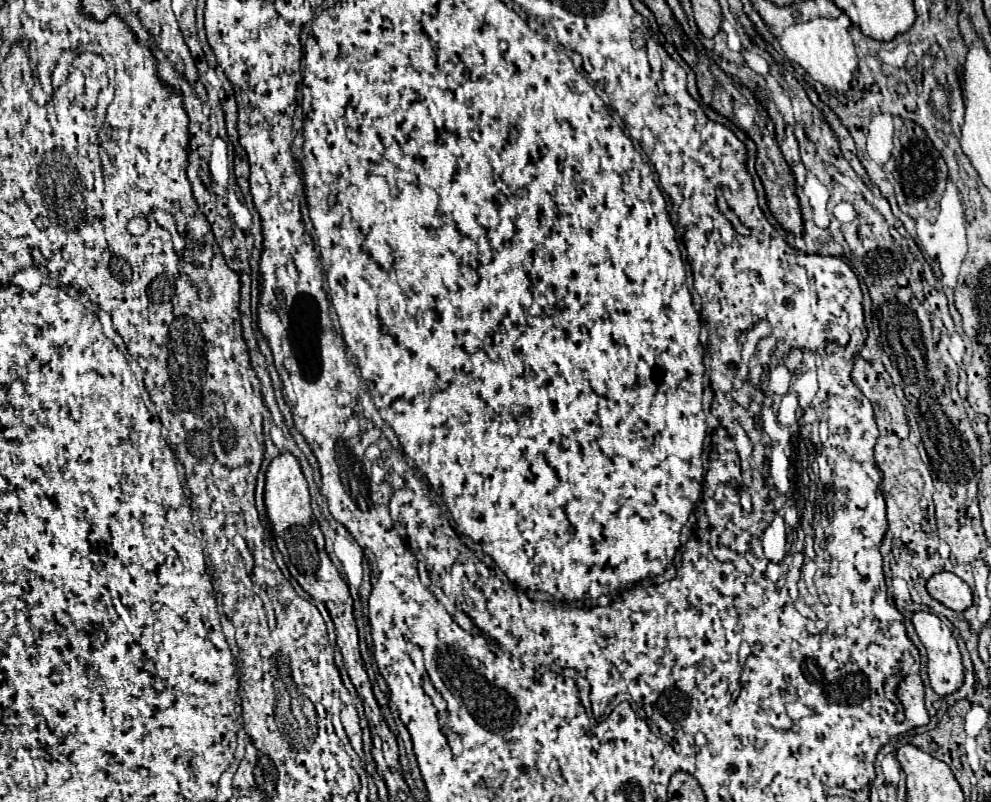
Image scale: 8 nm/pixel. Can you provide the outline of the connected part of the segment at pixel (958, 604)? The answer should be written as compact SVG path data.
M938 572L932 576L932 580L928 580L928 594L956 612L964 612L972 606L970 586L952 572Z

